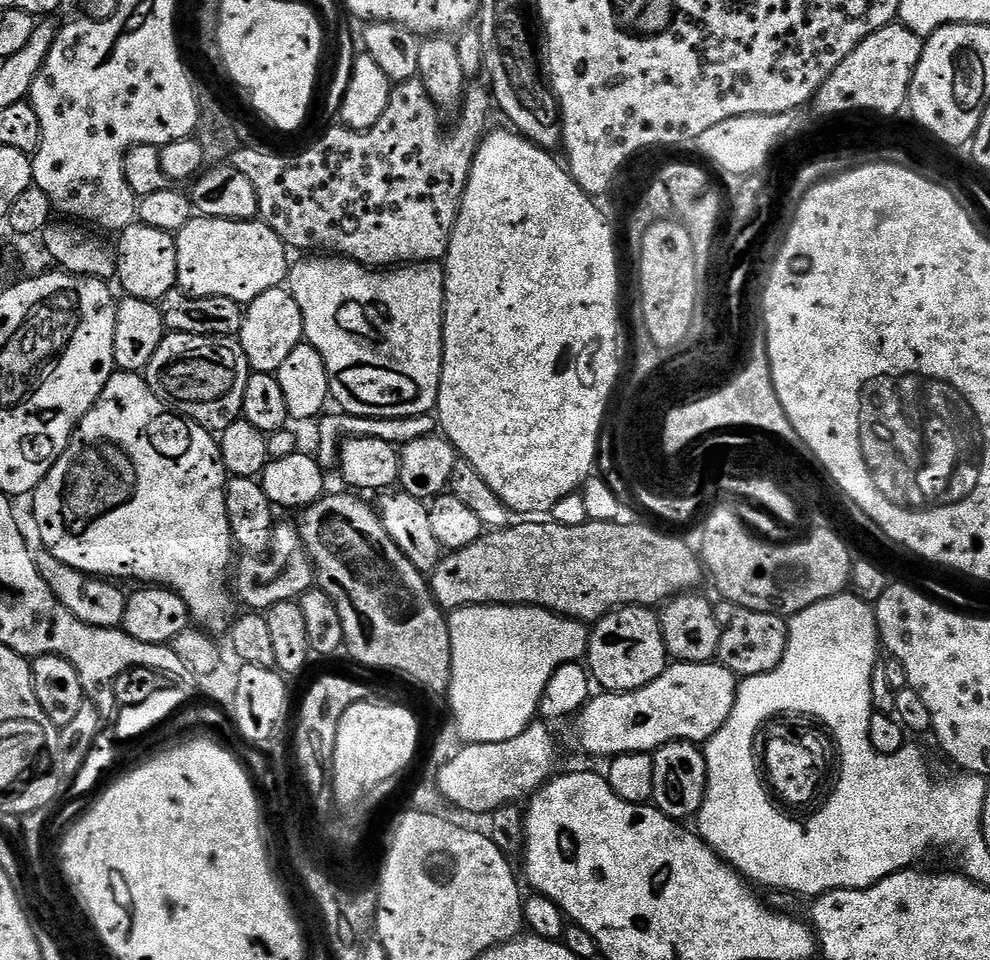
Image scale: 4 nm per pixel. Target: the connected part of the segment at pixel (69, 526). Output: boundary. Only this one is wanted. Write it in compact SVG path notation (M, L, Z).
M117 370L112 373L110 382L106 382L96 405L82 418L64 453L58 457L56 464L36 487L35 492L31 493L30 501L32 500L32 512L36 515L36 528L40 531L43 547L51 556L58 558L58 562L66 562L66 566L86 572L89 576L111 578L116 582L142 580L141 583L150 586L170 588L186 602L189 617L195 623L196 620L200 623L197 625L212 630L210 628L220 628L224 623L225 627L233 615L234 596L230 591L230 569L234 564L234 541L230 530L230 518L226 514L226 486L229 479L228 473L224 471L220 445L213 433L201 424L195 424L193 420L173 412L154 394L154 390L150 390L147 379L141 373Z

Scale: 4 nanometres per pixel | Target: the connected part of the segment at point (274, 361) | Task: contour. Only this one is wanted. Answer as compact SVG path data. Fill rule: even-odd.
M287 287L266 290L266 294L254 298L244 308L244 321L240 327L238 343L252 372L276 373L278 366L286 362L290 350L294 350L294 346L298 346L303 340L302 310Z

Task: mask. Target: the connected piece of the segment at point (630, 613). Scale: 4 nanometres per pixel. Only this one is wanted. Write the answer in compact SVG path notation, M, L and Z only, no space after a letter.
M651 607L618 608L595 621L588 637L586 667L593 681L599 687L601 684L604 692L638 690L661 676L669 663L670 657L660 629L660 618Z

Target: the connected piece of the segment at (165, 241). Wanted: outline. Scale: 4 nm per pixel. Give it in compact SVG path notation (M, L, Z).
M133 222L119 233L118 240L120 248L118 246L115 279L120 280L121 293L124 296L158 302L171 288L177 287L178 246L173 233L154 230L154 226Z

